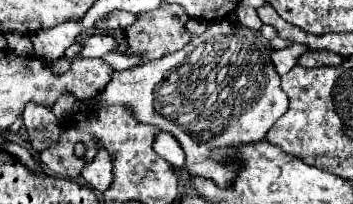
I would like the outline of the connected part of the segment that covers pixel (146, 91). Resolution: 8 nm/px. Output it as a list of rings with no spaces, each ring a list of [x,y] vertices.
[[[214,20],[208,24],[202,36],[196,36],[182,50],[164,56],[160,60],[150,60],[130,70],[114,70],[104,92],[94,100],[92,108],[104,108],[110,104],[126,104],[138,122],[154,124],[160,130],[170,132],[186,152],[186,170],[192,176],[208,178],[220,188],[230,188],[240,160],[218,162],[212,158],[214,148],[232,148],[240,144],[252,144],[264,140],[266,132],[274,126],[274,122],[286,114],[288,96],[280,88],[280,76],[270,62],[270,42],[256,30],[248,30],[244,26],[234,26],[228,20]]]

